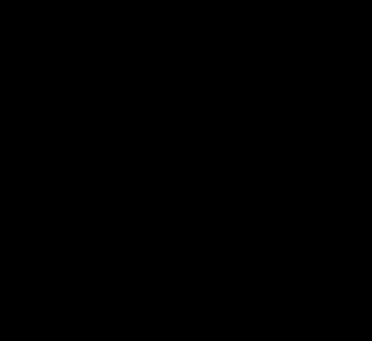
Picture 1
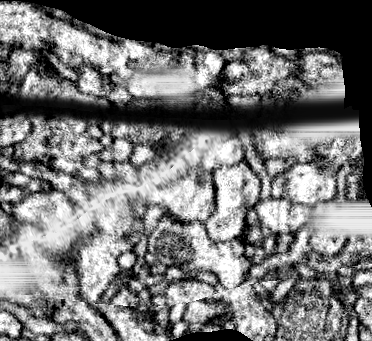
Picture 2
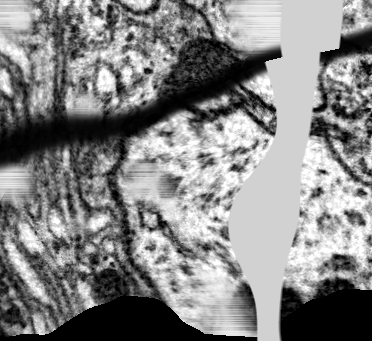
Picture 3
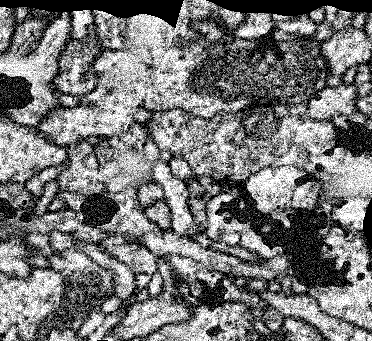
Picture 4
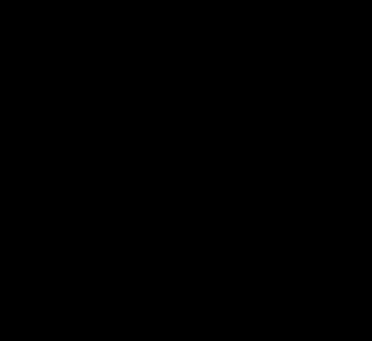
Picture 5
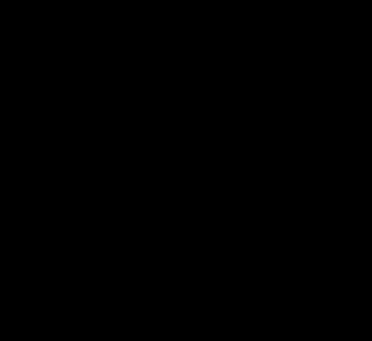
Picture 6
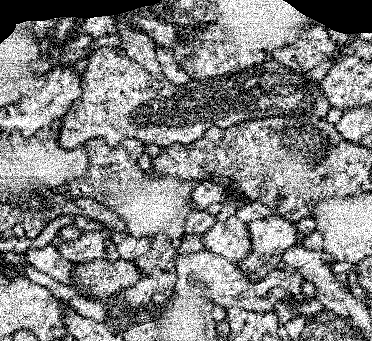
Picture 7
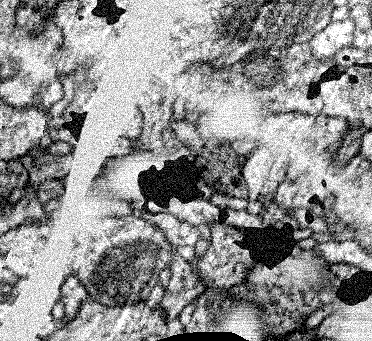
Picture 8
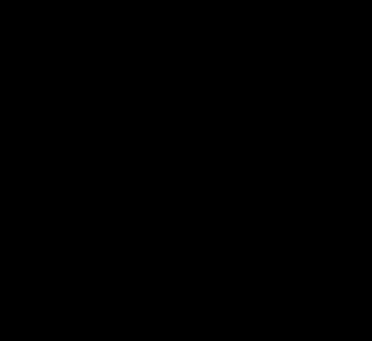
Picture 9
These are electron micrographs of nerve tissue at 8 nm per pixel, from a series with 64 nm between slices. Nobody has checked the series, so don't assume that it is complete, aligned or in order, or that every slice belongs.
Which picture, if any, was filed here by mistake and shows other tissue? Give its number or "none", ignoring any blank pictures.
3

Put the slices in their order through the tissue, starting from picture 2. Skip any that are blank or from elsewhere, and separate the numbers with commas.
2, 7, 4, 8

